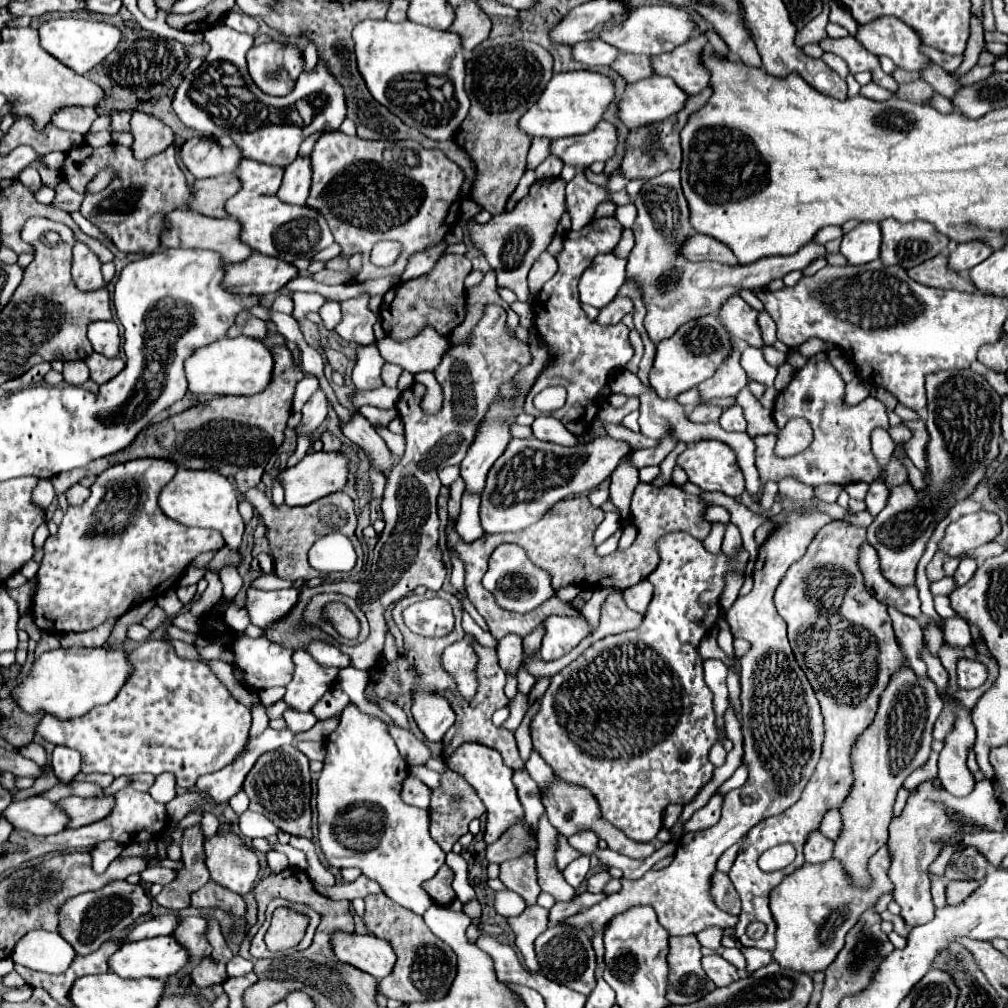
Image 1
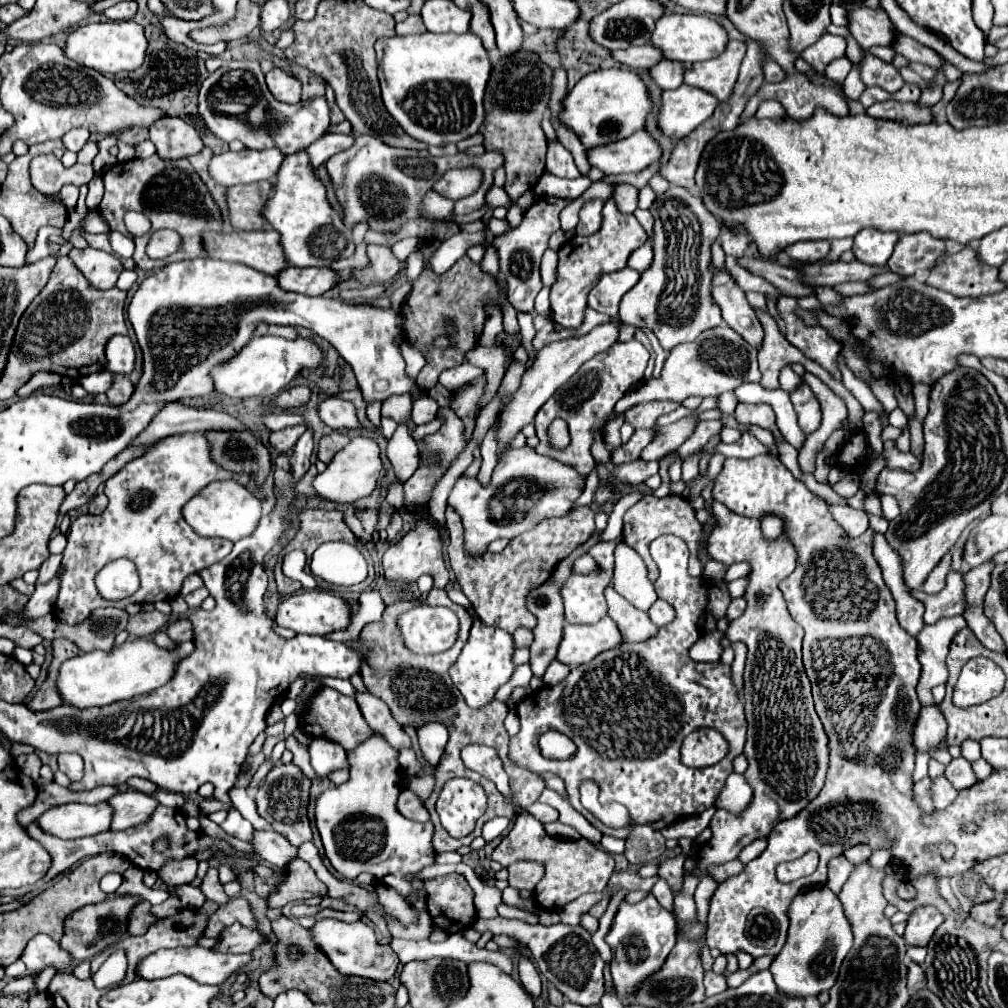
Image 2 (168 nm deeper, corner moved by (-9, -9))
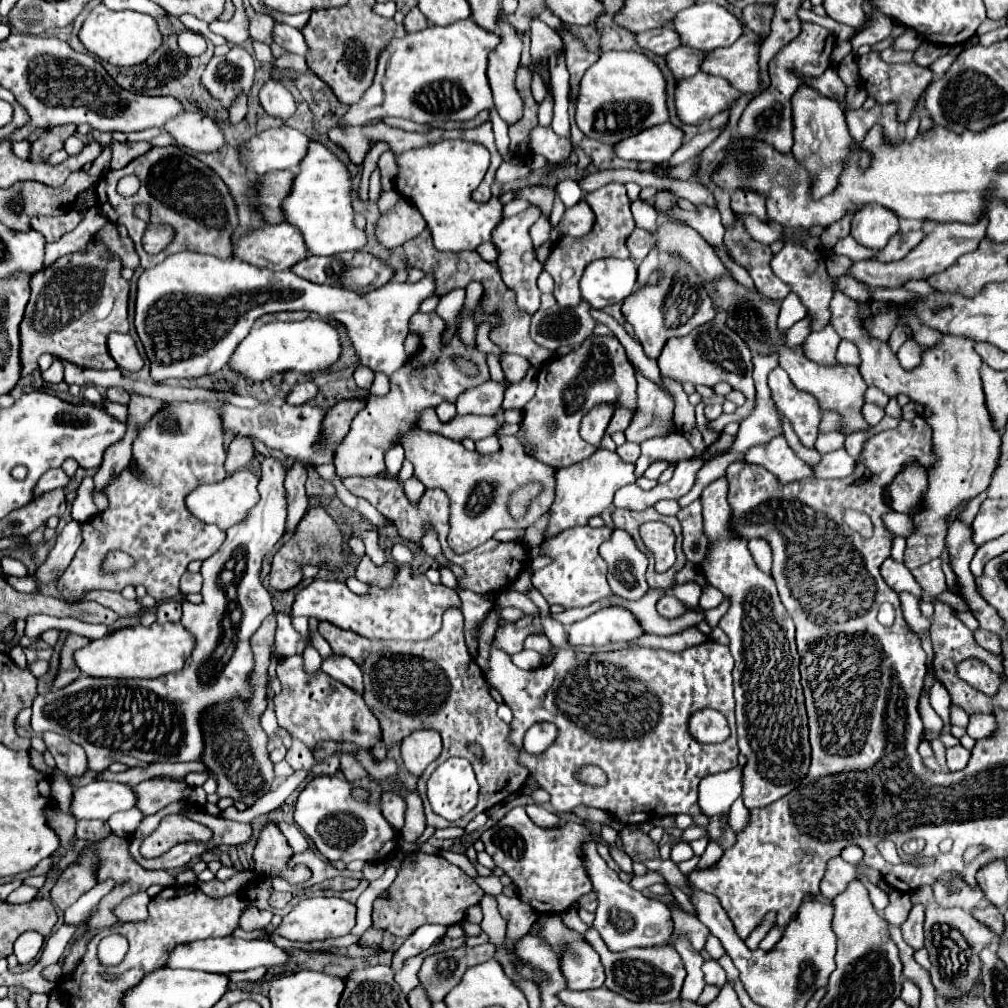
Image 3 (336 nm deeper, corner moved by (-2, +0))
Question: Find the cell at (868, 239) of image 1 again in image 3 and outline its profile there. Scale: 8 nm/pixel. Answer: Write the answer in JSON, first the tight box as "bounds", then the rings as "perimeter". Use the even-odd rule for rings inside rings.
{"bounds":[852,205,898,249],"perimeter":[[[864,205],[852,219],[852,237],[870,249],[882,249],[898,233],[898,217],[882,205]]]}

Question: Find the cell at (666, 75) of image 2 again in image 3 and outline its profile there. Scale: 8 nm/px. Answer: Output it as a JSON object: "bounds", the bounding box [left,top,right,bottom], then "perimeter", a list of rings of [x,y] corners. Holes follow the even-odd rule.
{"bounds":[666,45,704,79],"perimeter":[[[680,45],[678,49],[674,49],[672,53],[666,55],[668,67],[670,67],[670,71],[674,73],[676,79],[696,75],[696,73],[700,71],[702,59],[704,59],[704,53],[700,53],[698,49],[688,49],[688,47],[684,47],[684,45]]]}

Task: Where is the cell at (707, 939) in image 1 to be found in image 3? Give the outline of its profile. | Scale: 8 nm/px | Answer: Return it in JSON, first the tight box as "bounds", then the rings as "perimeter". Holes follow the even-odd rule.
{"bounds":[702,959,726,989],"perimeter":[[[714,959],[706,961],[706,963],[702,965],[702,971],[704,971],[704,981],[706,981],[708,985],[716,985],[716,987],[720,987],[720,989],[726,985],[726,971],[724,971]]]}

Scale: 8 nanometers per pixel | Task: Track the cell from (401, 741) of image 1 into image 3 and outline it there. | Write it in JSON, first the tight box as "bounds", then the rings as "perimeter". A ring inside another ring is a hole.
{"bounds":[320,655,364,693],"perimeter":[[[332,655],[328,659],[322,661],[322,667],[320,667],[324,673],[328,673],[332,679],[336,681],[344,681],[344,685],[352,687],[354,691],[358,693],[364,693],[364,685],[362,685],[362,671],[360,667],[350,659],[350,657],[344,657],[344,655]]]}

